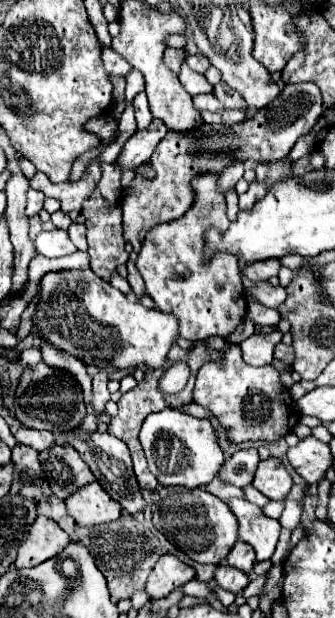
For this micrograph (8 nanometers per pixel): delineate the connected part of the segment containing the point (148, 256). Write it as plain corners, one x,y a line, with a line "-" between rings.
209,172
209,176
197,176
193,178
193,192
197,192
195,200
193,200
193,208
189,208
189,212
185,212
185,216
181,216
181,220
173,220
169,224
159,224
155,226
149,236
147,242
137,258
137,270
141,272
145,286
147,286
147,294
153,298
153,302
157,304
157,308
165,314
173,314
179,322
179,334
185,340
191,342
199,342
211,336
229,336
229,332
233,332
233,328
237,328
237,324
241,324
241,320
247,314
247,300
243,298
243,284
241,284
241,276
239,276
239,264
235,256
213,256
213,260
209,260
209,264
205,264
205,256
201,256
201,252
205,252
203,248
203,238
205,238
205,228
229,228
229,220
225,216
225,196
217,184
219,176
213,176
213,172

